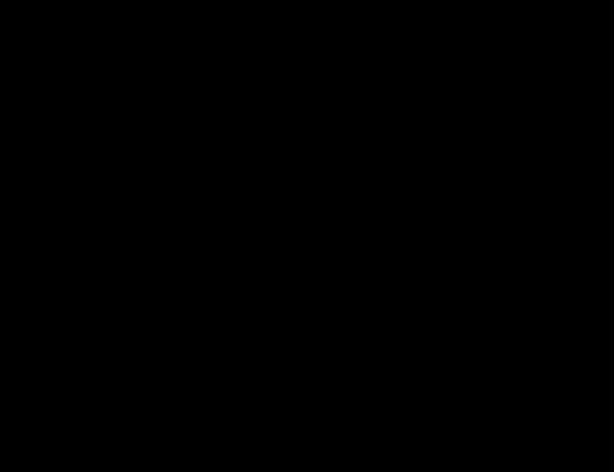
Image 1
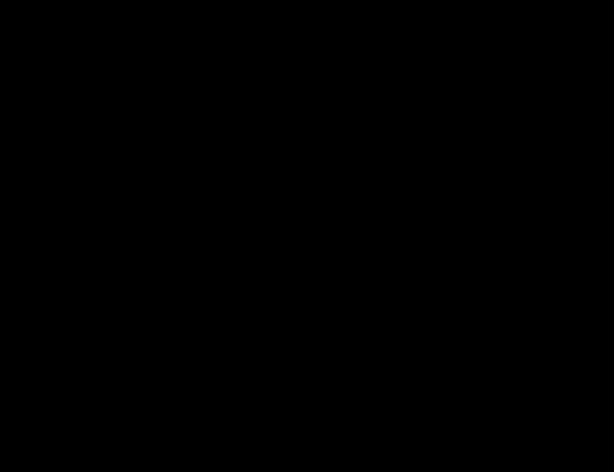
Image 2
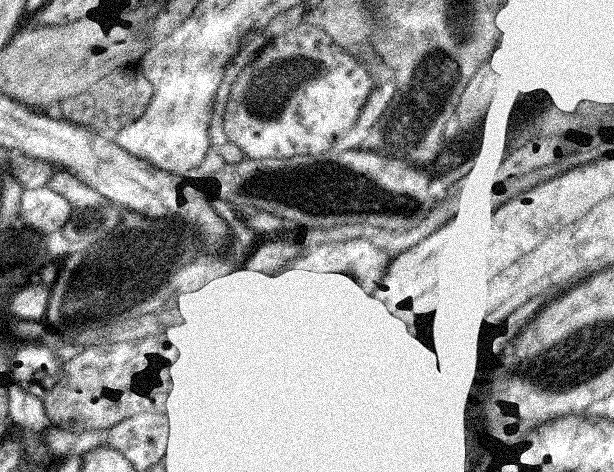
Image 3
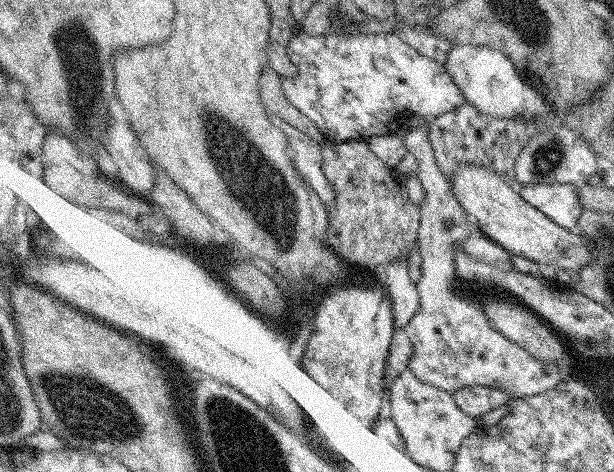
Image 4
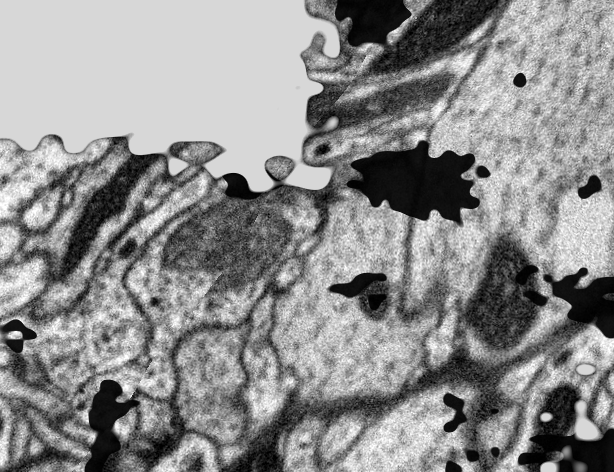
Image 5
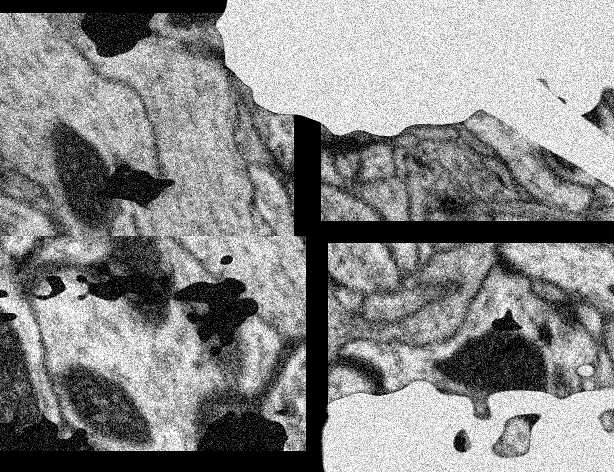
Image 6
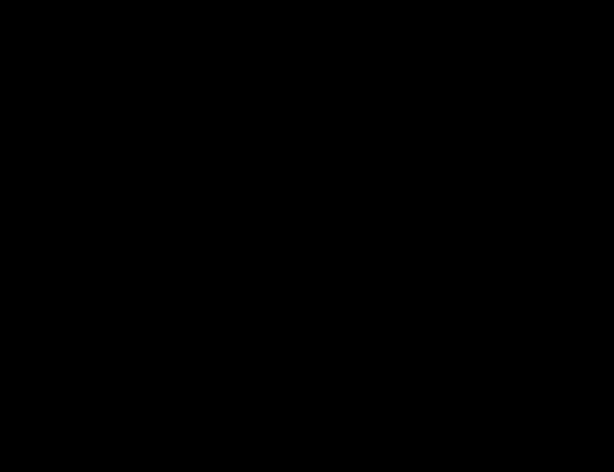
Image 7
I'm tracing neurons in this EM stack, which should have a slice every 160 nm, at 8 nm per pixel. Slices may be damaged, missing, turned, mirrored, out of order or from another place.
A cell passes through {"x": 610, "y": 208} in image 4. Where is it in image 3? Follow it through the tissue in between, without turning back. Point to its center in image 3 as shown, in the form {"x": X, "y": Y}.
{"x": 33, "y": 175}

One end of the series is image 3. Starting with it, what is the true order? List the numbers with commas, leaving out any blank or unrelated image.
3, 4, 6, 5

